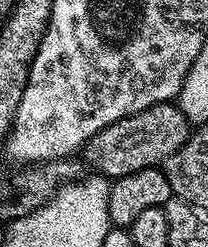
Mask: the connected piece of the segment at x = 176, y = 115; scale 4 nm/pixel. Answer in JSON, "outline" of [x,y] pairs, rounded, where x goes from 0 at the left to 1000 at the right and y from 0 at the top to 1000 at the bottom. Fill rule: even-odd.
{"outline":[[[846,413],[726,425],[630,474],[591,474],[514,506],[514,522],[476,522],[476,538],[409,579],[404,656],[428,656],[462,704],[548,733],[688,684],[769,680],[822,619],[856,611],[909,567],[913,543],[909,482],[851,437]]]}

